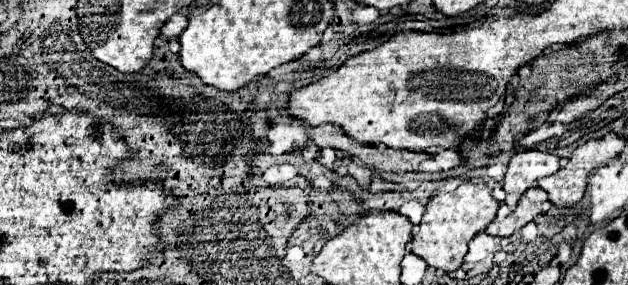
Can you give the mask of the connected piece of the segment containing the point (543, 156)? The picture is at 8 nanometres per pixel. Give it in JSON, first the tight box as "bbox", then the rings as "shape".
{"bbox":[504,150,560,210],"shape":[[[540,150],[516,152],[504,176],[504,192],[508,208],[514,210],[516,202],[528,188],[536,186],[536,182],[542,176],[550,176],[558,168],[560,168],[560,158],[550,152],[540,152]]]}

